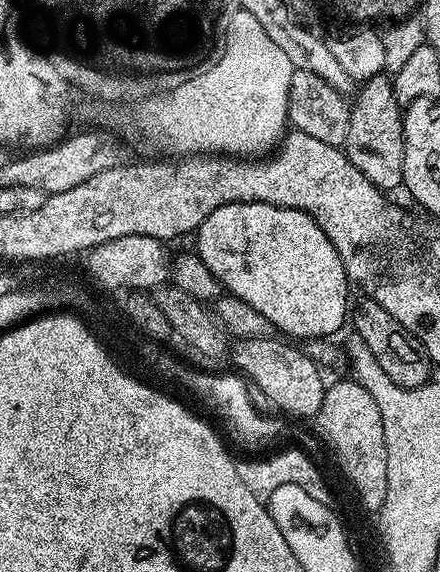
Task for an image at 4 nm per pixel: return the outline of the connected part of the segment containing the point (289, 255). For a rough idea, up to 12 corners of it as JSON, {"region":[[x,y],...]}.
{"region":[[222,205],[195,254],[293,340],[350,315],[348,272],[306,212]]}

